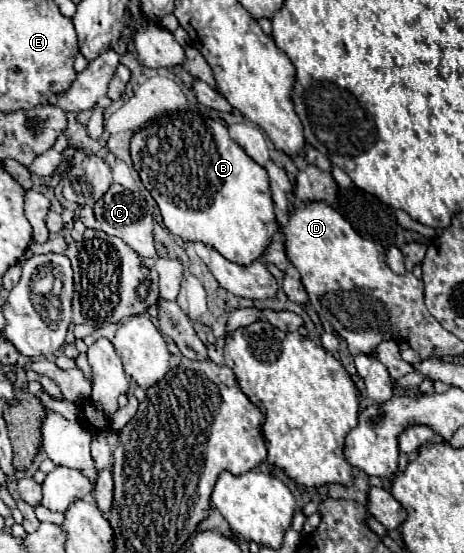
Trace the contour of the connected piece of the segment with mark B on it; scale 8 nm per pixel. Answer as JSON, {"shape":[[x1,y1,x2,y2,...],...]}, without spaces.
{"shape":[[191,111,161,115,133,135,131,157,173,235,211,245,239,265,251,265,265,253,279,229,269,177,229,137,223,123]]}

